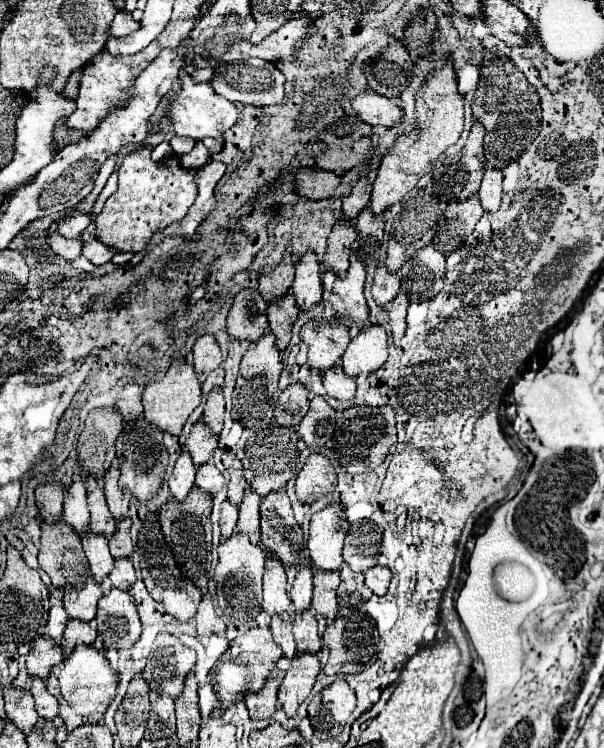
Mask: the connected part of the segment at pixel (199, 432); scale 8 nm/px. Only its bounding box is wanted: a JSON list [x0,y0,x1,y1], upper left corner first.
[186,420,218,466]

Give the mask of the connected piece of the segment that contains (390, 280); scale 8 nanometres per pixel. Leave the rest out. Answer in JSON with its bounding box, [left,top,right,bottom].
[372,266,400,308]

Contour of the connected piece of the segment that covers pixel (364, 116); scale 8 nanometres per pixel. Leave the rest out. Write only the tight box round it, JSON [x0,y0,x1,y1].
[352,92,404,126]

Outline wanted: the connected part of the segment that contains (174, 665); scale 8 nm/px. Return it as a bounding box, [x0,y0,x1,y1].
[142,632,196,700]

